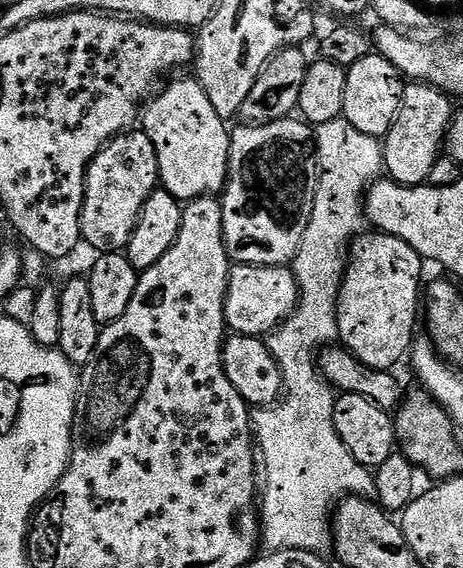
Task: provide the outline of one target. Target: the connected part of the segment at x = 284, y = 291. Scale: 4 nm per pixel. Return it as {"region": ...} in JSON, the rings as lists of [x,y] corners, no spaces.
{"region":[[[231,265],[224,300],[226,325],[231,331],[262,338],[278,329],[298,307],[298,282],[290,266]]]}

